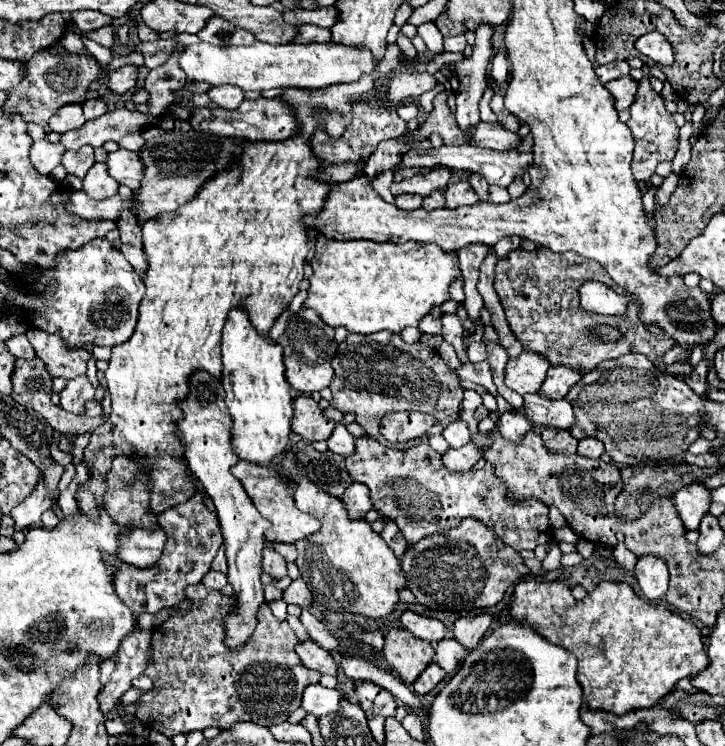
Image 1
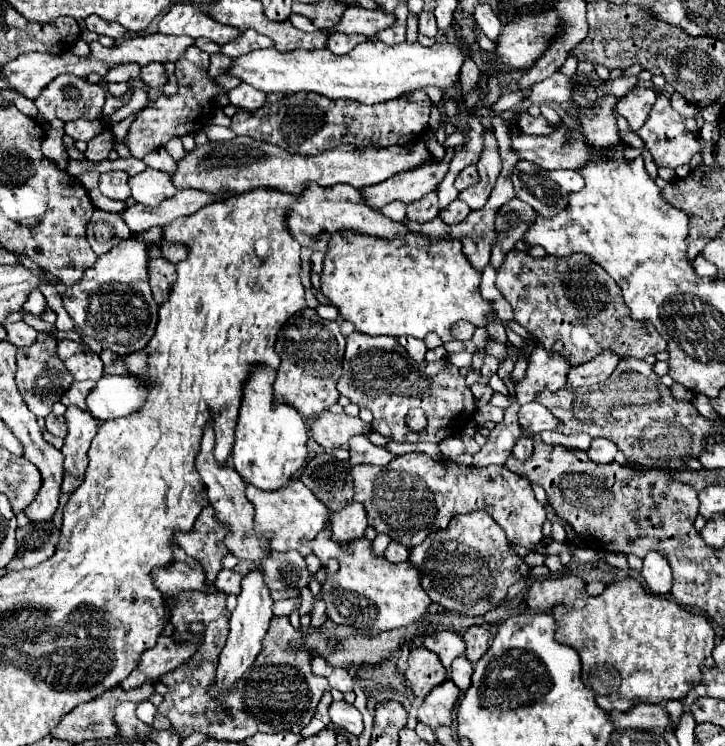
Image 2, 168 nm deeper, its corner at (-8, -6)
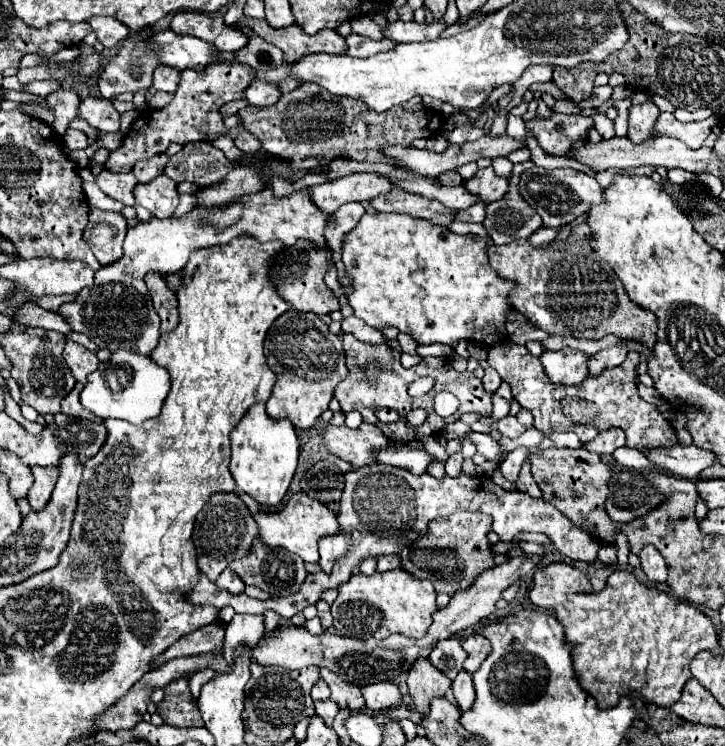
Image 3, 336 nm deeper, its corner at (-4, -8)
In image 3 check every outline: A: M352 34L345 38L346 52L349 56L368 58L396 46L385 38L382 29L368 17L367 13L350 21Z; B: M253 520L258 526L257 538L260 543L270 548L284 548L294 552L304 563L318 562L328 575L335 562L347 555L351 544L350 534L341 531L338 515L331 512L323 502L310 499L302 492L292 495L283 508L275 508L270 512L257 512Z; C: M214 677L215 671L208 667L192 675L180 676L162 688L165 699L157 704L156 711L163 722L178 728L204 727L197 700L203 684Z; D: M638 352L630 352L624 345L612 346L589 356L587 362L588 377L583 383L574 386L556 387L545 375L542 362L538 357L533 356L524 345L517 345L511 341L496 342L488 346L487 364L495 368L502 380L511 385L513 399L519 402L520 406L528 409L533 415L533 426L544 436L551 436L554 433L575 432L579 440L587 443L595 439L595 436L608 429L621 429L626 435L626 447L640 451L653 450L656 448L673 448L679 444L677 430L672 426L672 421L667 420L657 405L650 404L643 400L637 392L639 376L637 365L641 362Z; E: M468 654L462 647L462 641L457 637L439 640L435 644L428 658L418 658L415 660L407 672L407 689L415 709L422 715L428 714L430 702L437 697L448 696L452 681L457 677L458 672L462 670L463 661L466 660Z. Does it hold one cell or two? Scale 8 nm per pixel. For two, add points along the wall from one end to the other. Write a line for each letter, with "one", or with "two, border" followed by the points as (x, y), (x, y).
A: two, border (353, 33), (359, 33), (375, 40), (383, 38)
B: two, border (340, 531), (323, 535), (317, 541), (318, 561)
C: two, border (190, 675), (188, 677), (188, 690), (196, 704)
D: two, border (629, 351), (621, 364), (609, 367), (600, 375), (588, 376)
E: two, border (428, 658), (433, 665), (452, 680)

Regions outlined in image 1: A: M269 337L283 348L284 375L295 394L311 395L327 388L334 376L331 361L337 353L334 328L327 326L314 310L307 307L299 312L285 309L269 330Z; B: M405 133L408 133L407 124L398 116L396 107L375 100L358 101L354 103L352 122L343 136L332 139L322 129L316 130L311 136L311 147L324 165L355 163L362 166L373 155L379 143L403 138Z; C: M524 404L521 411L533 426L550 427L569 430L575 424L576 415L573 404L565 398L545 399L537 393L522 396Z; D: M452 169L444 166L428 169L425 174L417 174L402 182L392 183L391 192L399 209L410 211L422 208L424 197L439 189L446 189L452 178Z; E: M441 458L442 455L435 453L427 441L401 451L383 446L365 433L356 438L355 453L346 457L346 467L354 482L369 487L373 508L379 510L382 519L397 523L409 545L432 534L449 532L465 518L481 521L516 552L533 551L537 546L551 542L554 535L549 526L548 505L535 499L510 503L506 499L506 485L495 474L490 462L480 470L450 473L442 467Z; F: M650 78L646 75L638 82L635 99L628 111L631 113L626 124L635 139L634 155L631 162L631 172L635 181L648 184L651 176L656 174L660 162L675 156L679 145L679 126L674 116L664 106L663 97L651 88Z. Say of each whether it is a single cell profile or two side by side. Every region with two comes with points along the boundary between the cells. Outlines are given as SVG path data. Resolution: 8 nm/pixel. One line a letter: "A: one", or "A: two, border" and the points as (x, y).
A: one
B: one
C: one
D: two, border (394, 195), (404, 192), (418, 194), (423, 197)
E: one
F: one

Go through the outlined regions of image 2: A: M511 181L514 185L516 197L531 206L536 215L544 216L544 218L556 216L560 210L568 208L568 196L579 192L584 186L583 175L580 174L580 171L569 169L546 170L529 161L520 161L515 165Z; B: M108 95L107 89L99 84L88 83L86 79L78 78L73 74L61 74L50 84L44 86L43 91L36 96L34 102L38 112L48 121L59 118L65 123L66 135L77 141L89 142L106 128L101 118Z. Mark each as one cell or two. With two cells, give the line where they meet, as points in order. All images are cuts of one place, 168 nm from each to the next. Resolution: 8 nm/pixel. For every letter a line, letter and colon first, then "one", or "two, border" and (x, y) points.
A: one
B: two, border (100, 119), (79, 118), (65, 123)

